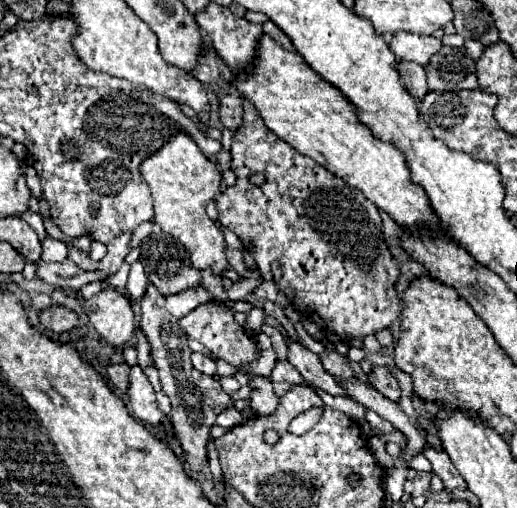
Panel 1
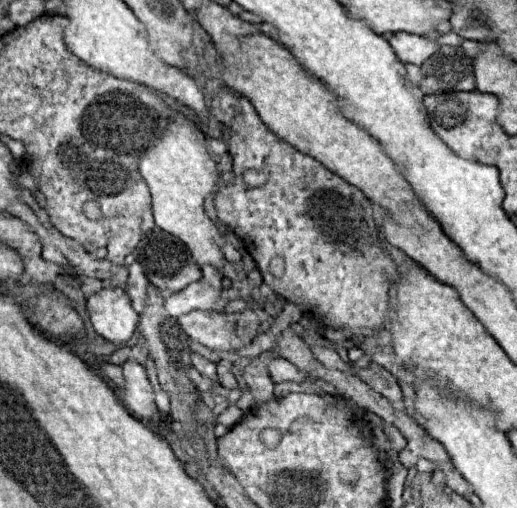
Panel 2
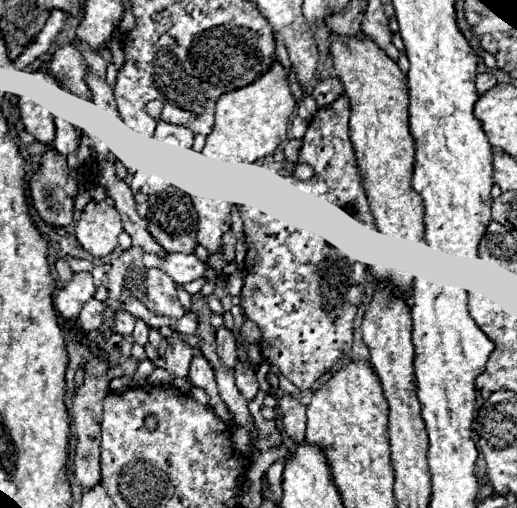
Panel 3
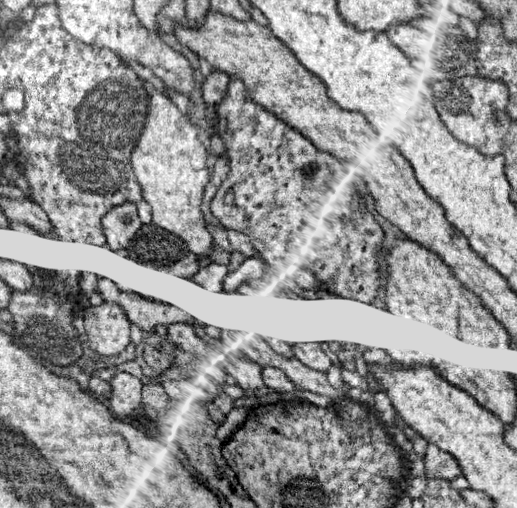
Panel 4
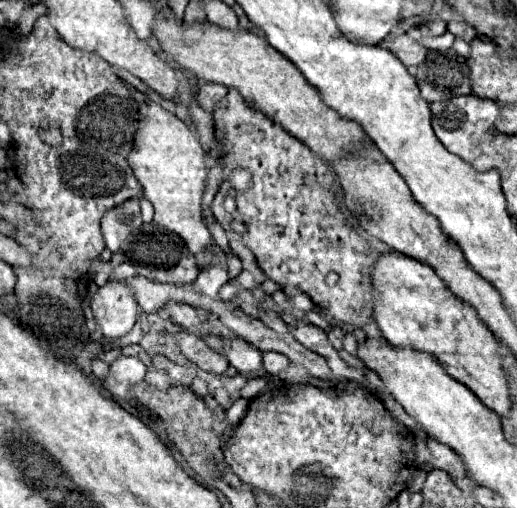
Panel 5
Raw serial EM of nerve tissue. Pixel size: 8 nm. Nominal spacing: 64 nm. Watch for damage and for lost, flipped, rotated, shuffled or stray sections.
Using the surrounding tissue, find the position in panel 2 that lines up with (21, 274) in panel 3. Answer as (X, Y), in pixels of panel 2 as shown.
(78, 400)

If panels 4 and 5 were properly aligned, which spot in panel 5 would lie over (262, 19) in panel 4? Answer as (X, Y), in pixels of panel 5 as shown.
(260, 31)

